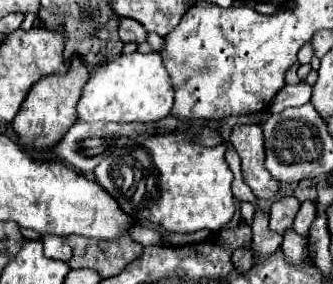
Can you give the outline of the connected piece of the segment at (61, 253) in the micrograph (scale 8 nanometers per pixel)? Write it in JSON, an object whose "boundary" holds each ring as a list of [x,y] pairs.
{"boundary":[[[45,236],[43,238],[43,252],[47,258],[67,262],[71,258],[71,248],[63,236]]]}

